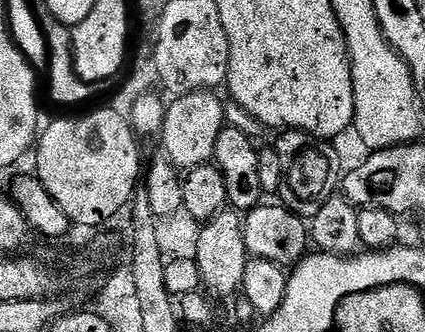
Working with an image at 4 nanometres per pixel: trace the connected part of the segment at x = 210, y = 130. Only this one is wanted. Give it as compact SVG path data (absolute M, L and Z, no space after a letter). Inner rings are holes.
M213 90L193 91L177 96L167 106L164 125L160 132L165 158L169 159L179 172L185 173L194 167L205 167L213 160L216 141L222 128L227 126L226 111Z

